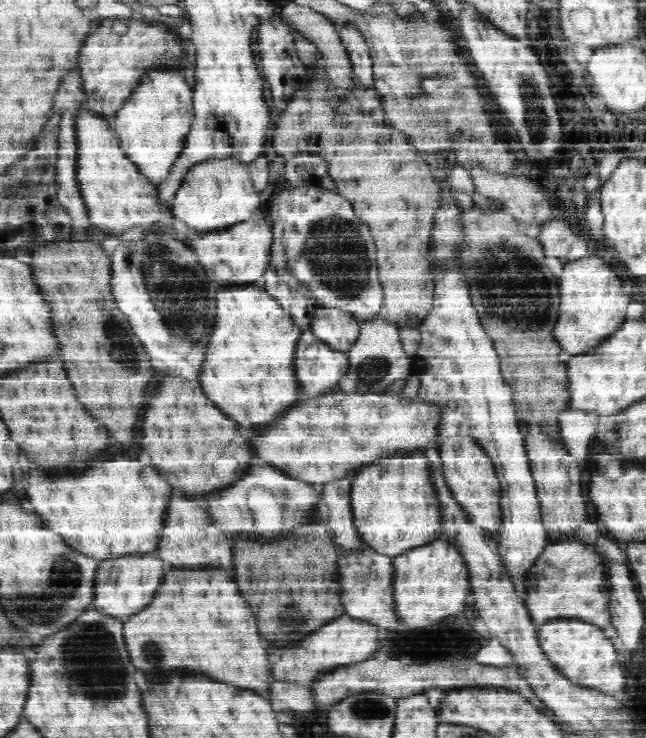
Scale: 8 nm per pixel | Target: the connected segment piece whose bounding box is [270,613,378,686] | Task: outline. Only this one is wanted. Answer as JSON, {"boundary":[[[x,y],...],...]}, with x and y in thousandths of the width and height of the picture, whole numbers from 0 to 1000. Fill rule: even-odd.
{"boundary":[[[533,831],[525,839],[514,840],[514,846],[495,850],[492,855],[480,860],[469,875],[452,878],[452,883],[427,883],[418,878],[421,889],[421,911],[430,923],[452,923],[461,927],[492,925],[492,919],[511,915],[529,904],[542,904],[542,900],[554,900],[576,893],[585,878],[585,848],[573,846],[573,841],[551,839]]]}

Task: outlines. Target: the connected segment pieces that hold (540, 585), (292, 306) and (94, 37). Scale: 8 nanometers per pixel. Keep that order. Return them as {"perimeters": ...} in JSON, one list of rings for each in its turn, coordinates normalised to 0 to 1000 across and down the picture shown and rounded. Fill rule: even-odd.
{"perimeters":[[[[889,729],[850,737],[834,764],[820,778],[819,797],[824,808],[814,808],[814,812],[824,841],[830,847],[837,847],[850,841],[851,835],[898,836],[899,840],[916,840],[920,846],[929,848],[944,848],[947,846],[946,759],[941,753],[938,756],[932,753],[935,748],[929,748],[920,737],[907,732]]],[[[430,325],[426,327],[426,332],[421,336],[421,350],[415,366],[409,370],[410,392],[418,401],[432,407],[432,411],[440,417],[446,419],[449,428],[458,434],[457,439],[463,440],[469,447],[481,444],[481,436],[488,430],[488,420],[492,420],[497,415],[494,404],[488,404],[481,398],[478,385],[472,379],[464,379],[447,362],[447,352],[444,348],[444,336],[438,331],[430,331]]],[[[206,23],[161,26],[135,51],[122,81],[139,152],[170,163],[234,100],[282,96],[279,87],[288,84],[291,68],[285,65],[285,51],[269,39],[274,35]]]]}

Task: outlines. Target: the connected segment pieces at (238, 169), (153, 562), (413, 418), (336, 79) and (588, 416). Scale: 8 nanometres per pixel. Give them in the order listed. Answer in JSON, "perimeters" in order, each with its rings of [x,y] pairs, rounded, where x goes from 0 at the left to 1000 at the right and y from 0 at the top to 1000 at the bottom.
{"perimeters":[[[[362,217],[303,222],[303,228],[297,228],[291,238],[285,238],[271,263],[266,283],[272,298],[319,318],[378,302],[390,295],[402,279],[401,260],[396,260],[390,247],[384,238],[384,228],[378,222],[365,222]]],[[[206,752],[158,760],[152,775],[153,794],[147,797],[149,816],[141,821],[161,832],[183,835],[183,837],[207,835],[220,829],[241,810],[241,802],[254,789],[254,778],[257,778],[254,762],[241,753]]],[[[523,527],[517,534],[474,542],[471,547],[464,547],[464,553],[446,558],[446,564],[440,564],[440,575],[427,575],[427,580],[421,580],[415,591],[399,591],[396,612],[406,623],[424,629],[437,640],[446,640],[449,645],[458,645],[461,650],[503,657],[536,649],[536,645],[545,645],[542,640],[551,640],[560,631],[591,622],[680,610],[683,599],[675,596],[680,583],[684,583],[686,561],[684,547],[675,547],[672,542],[656,542],[650,537],[625,539],[618,534],[604,534],[599,528],[588,533],[557,533],[551,528],[539,531]]],[[[455,3],[440,5],[430,11],[430,22],[455,42],[460,51],[457,54],[457,66],[464,73],[464,81],[474,87],[474,89],[483,89],[489,87],[492,81],[492,70],[498,76],[498,84],[502,84],[502,100],[508,106],[511,114],[520,114],[520,117],[529,117],[529,119],[539,119],[545,114],[545,95],[542,95],[542,84],[539,84],[539,73],[536,68],[529,65],[526,60],[526,49],[517,38],[517,30],[503,23],[498,18],[483,14],[480,9],[469,9]]],[[[885,556],[873,564],[865,564],[870,575],[870,603],[879,615],[885,615],[898,631],[898,640],[904,637],[904,629],[910,623],[910,599],[920,585],[926,583],[927,561],[920,557]]]]}

